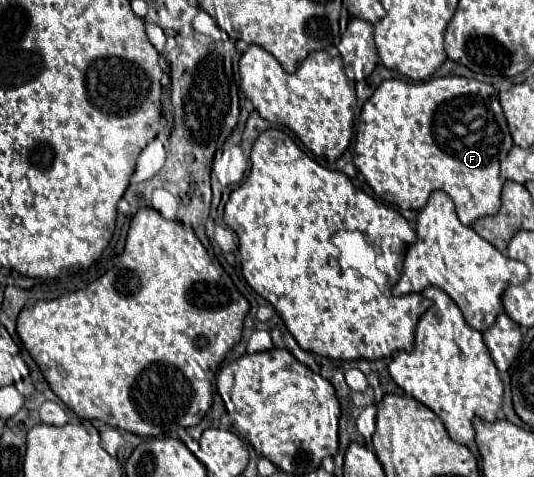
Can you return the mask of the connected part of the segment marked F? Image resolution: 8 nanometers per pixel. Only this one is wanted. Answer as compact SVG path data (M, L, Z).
M462 76L432 78L416 84L384 80L362 106L356 129L354 166L364 174L376 196L398 208L422 210L434 190L444 190L452 198L460 222L470 226L474 220L494 216L500 210L502 180L498 172L500 162L512 146L508 124L498 104L498 90L492 84Z

